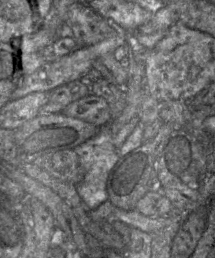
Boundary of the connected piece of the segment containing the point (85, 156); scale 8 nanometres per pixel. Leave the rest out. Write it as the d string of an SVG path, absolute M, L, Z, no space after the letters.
M110 122L99 127L98 133L75 147L84 175L77 186L78 194L87 210L96 210L109 200L107 180L120 159L113 144Z

